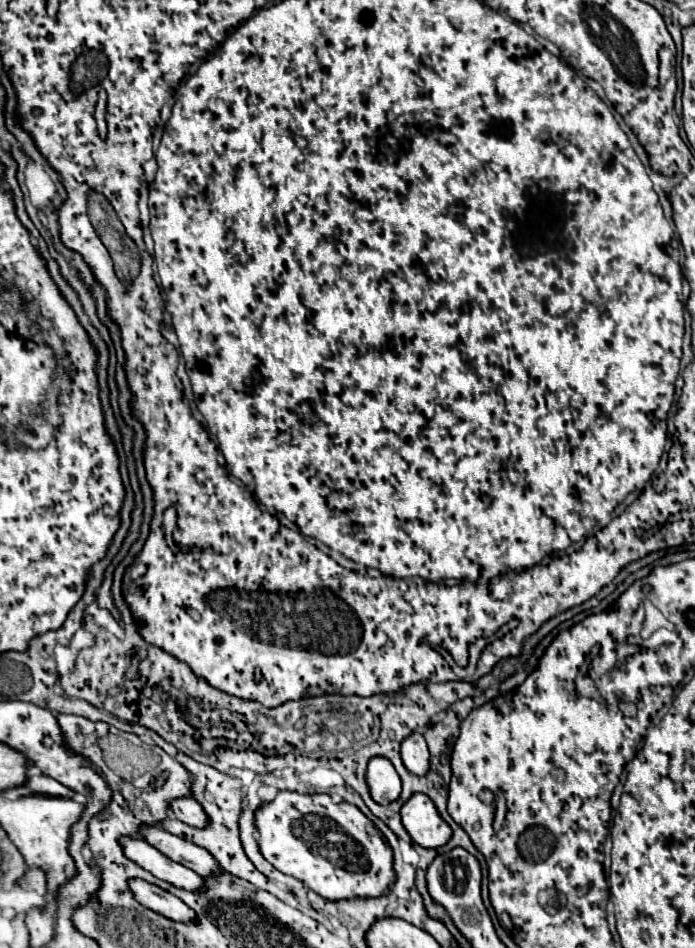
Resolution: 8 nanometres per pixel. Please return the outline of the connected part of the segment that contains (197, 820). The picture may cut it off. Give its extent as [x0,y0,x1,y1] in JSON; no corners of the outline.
[170,796,206,828]

